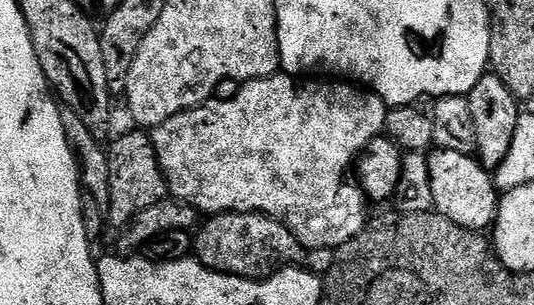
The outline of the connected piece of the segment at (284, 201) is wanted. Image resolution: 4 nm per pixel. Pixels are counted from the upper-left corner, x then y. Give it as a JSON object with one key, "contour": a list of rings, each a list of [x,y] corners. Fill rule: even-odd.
{"contour":[[[286,72],[272,74],[270,78],[255,78],[252,82],[242,83],[236,89],[239,91],[224,102],[208,100],[202,106],[196,106],[193,110],[182,110],[180,114],[175,114],[160,126],[154,127],[150,131],[151,143],[157,154],[161,172],[167,181],[170,197],[180,202],[188,202],[196,211],[203,213],[204,210],[204,215],[207,216],[223,214],[227,210],[238,214],[268,214],[269,217],[276,218],[282,226],[288,226],[295,233],[295,238],[303,245],[304,250],[336,251],[341,244],[353,240],[353,236],[357,236],[365,228],[363,217],[367,214],[368,203],[358,185],[354,181],[347,182],[347,169],[350,166],[352,169],[356,165],[357,159],[366,151],[369,140],[378,138],[384,133],[389,107],[376,94],[358,85],[348,84],[343,80],[315,81],[319,80],[304,80]]]}

